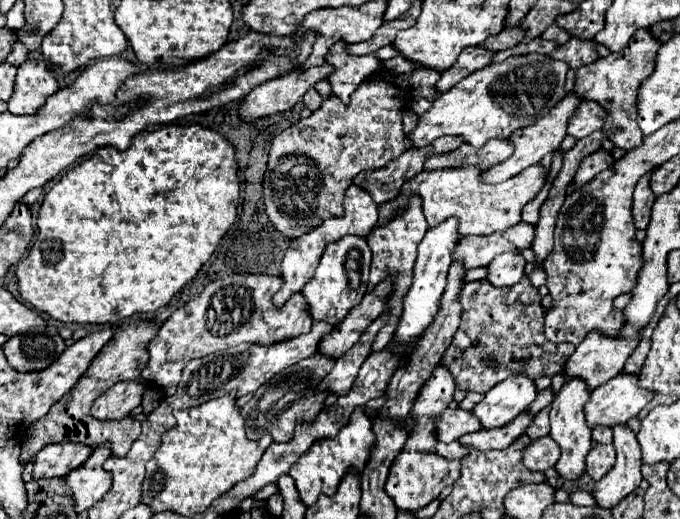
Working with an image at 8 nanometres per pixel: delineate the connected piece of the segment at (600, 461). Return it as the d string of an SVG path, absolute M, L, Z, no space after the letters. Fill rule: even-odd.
M597 444L587 454L587 474L593 480L601 480L615 464L615 448L613 444Z

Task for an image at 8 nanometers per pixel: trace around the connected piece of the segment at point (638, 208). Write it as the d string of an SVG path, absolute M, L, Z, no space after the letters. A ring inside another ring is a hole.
M653 170L647 172L645 176L641 176L641 180L635 186L635 194L633 194L633 222L635 222L635 228L647 228L649 218L651 218L651 206L655 202L655 194L651 192L651 186L649 186L651 174L653 174Z

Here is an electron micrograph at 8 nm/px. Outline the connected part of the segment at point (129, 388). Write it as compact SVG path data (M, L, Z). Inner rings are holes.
M141 380L117 382L95 400L91 414L99 420L115 420L115 418L129 416L133 408L141 406L145 388L147 384Z

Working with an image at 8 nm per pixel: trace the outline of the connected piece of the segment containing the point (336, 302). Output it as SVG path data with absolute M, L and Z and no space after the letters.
M343 236L327 244L313 280L309 280L301 290L305 300L309 302L313 320L339 324L349 314L349 310L359 304L359 300L367 292L369 264L371 264L371 250L363 236Z

